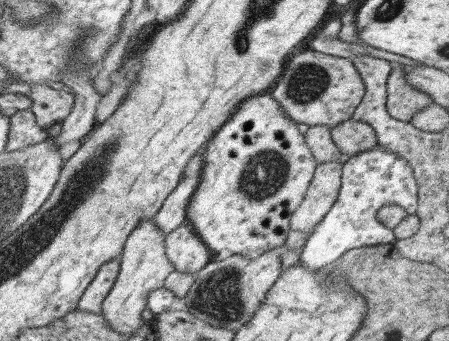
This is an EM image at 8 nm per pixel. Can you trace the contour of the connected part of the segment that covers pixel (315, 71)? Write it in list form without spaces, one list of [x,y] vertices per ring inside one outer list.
[[[309,48],[286,61],[283,73],[270,93],[287,117],[297,124],[334,127],[353,118],[356,107],[365,96],[365,84],[350,58],[336,57]]]

